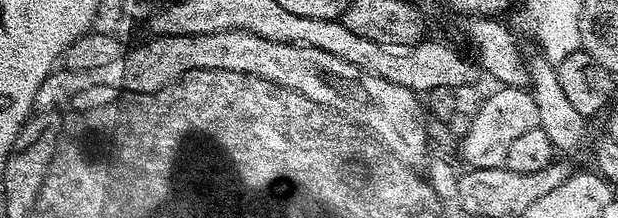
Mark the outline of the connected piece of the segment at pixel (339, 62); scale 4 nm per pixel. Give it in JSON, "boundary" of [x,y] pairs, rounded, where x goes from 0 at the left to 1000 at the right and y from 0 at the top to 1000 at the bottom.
{"boundary":[[[383,128],[325,165],[239,174],[235,202],[202,229],[197,266],[146,321],[92,307],[74,358],[74,376],[61,394],[58,495],[66,514],[102,500],[102,477],[104,491],[115,482],[128,417],[150,394],[178,394],[189,431],[243,431],[277,385],[288,339],[314,321],[372,321],[396,330],[401,349],[422,349],[426,367],[443,376],[553,518],[561,550],[613,642],[657,766],[680,780],[693,748],[691,578],[696,532],[675,427],[657,394],[644,394],[644,376],[628,376],[625,358],[589,330],[579,303],[540,248],[528,248],[518,220],[437,193]]]}

